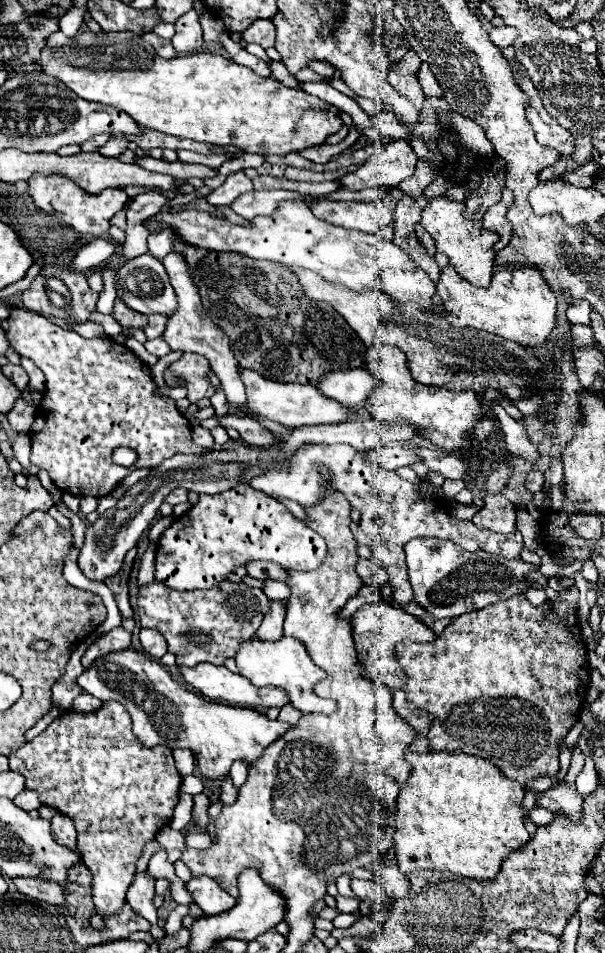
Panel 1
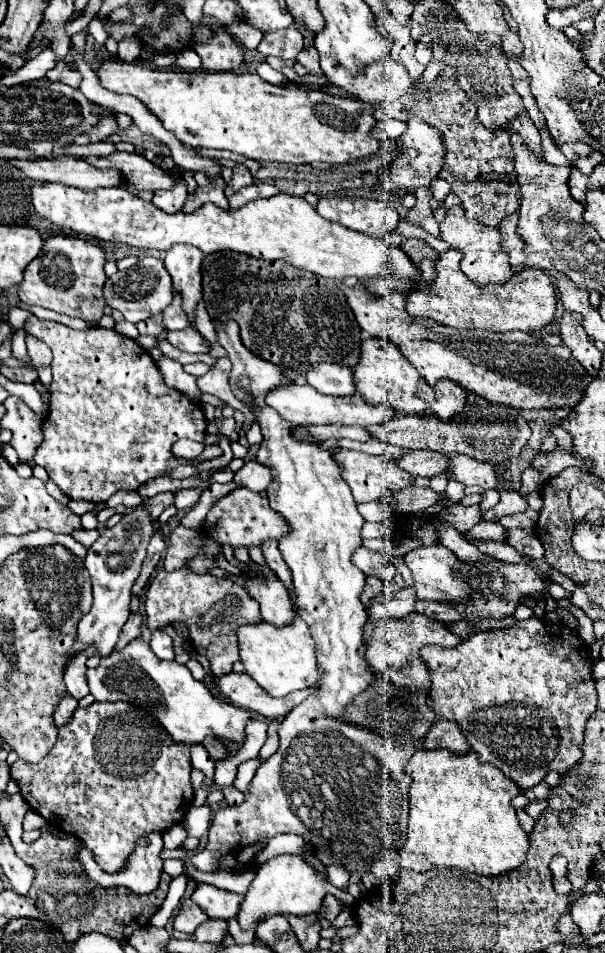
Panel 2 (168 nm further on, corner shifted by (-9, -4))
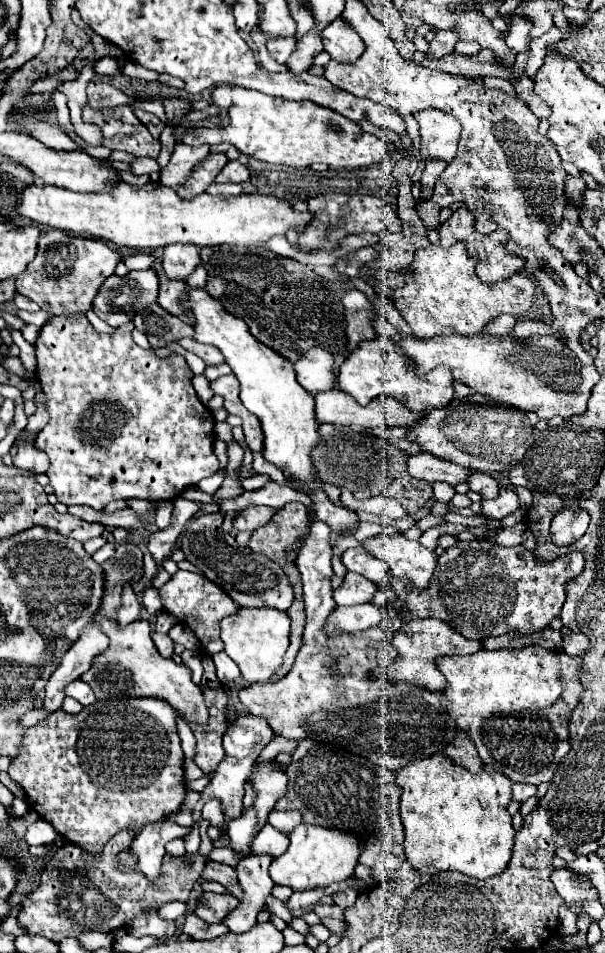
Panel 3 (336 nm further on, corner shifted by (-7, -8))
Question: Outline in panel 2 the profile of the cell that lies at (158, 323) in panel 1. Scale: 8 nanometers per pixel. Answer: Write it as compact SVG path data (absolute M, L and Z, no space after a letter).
M178 291L174 293L174 299L168 305L168 309L164 309L164 325L166 325L168 331L172 331L172 329L184 329L184 327L190 325L188 315L182 309L182 297L180 297Z

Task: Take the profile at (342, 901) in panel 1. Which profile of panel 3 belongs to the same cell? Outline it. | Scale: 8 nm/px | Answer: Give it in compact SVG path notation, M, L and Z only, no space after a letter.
M300 823L290 835L288 851L272 861L270 877L274 883L288 885L292 891L308 891L316 887L326 887L336 881L344 881L354 875L354 867L360 855L358 847L360 841L356 835Z

